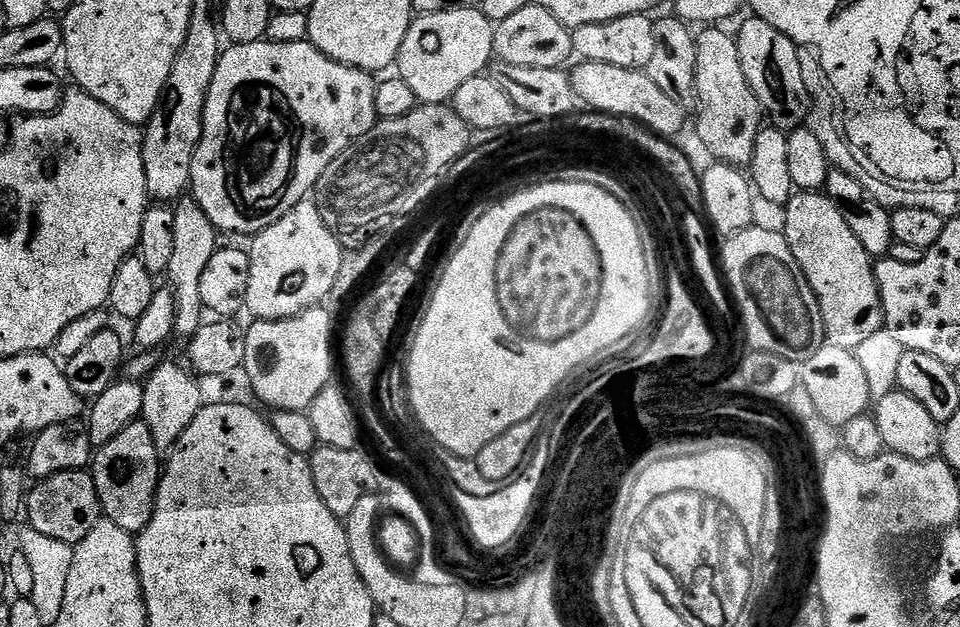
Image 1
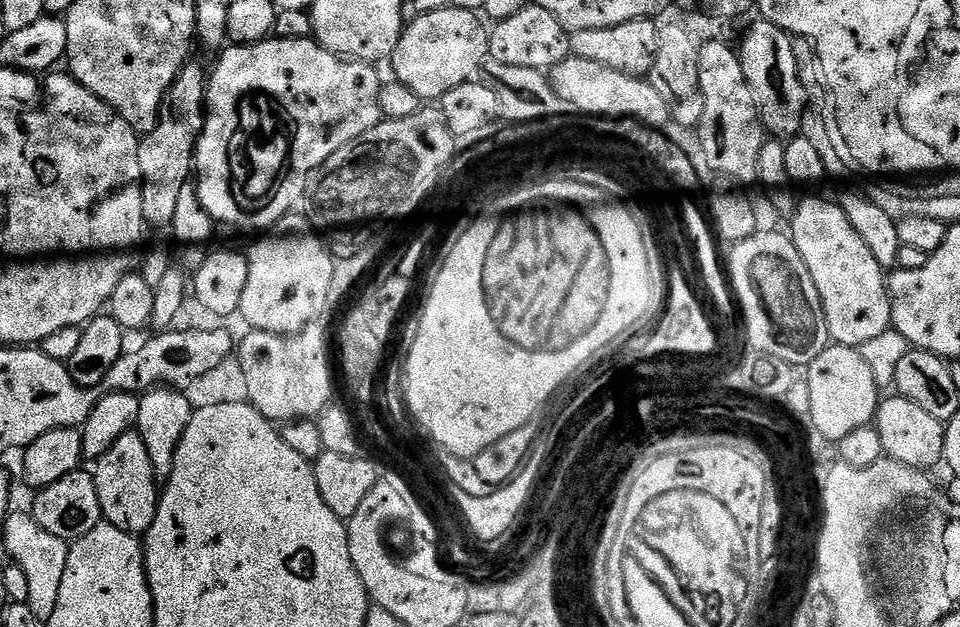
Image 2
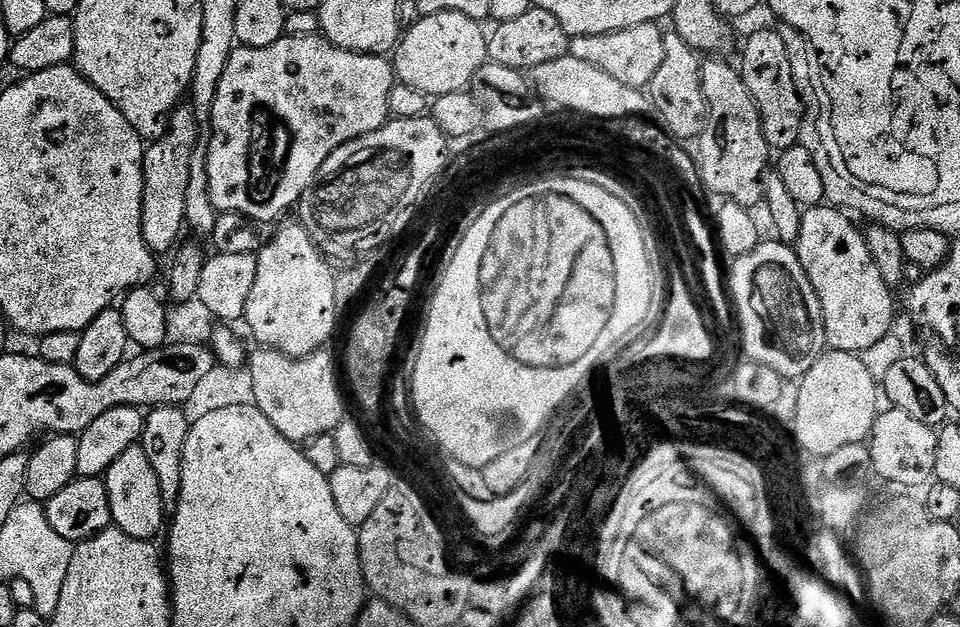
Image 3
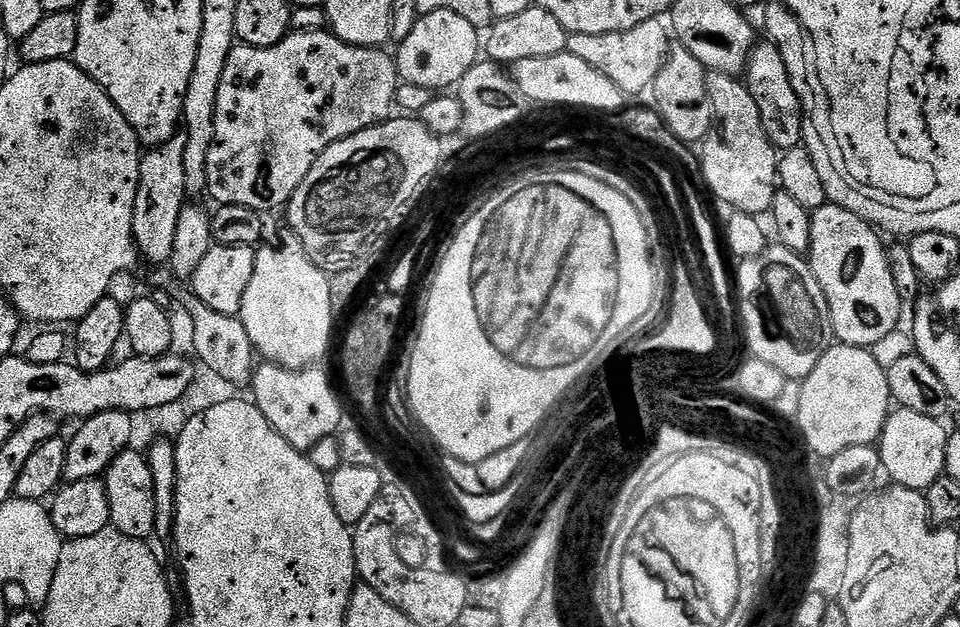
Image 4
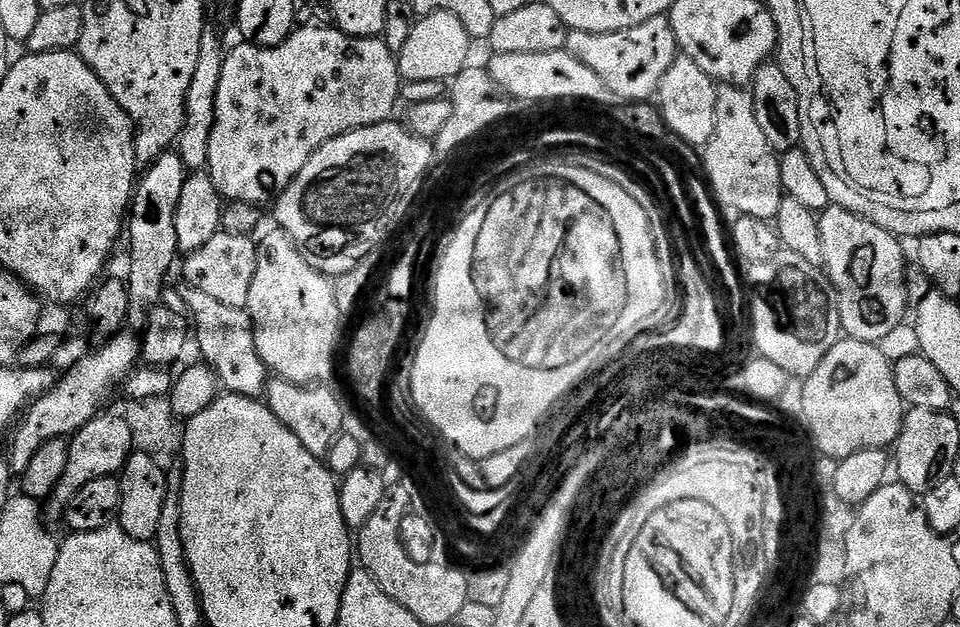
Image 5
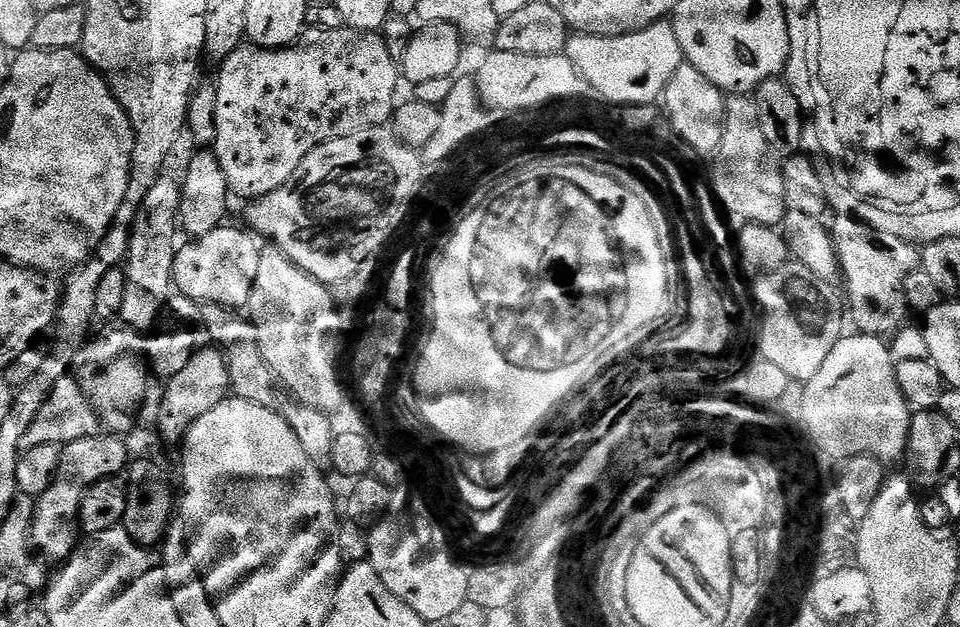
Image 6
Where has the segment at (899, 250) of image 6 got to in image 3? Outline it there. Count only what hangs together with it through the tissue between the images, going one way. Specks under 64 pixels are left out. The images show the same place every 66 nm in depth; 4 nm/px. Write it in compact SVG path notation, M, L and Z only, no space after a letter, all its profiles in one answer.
M836 206L807 209L794 247L822 302L829 345L837 352L864 354L893 331L896 304L892 301L893 289L883 267L872 257L865 233L843 215L847 216Z

